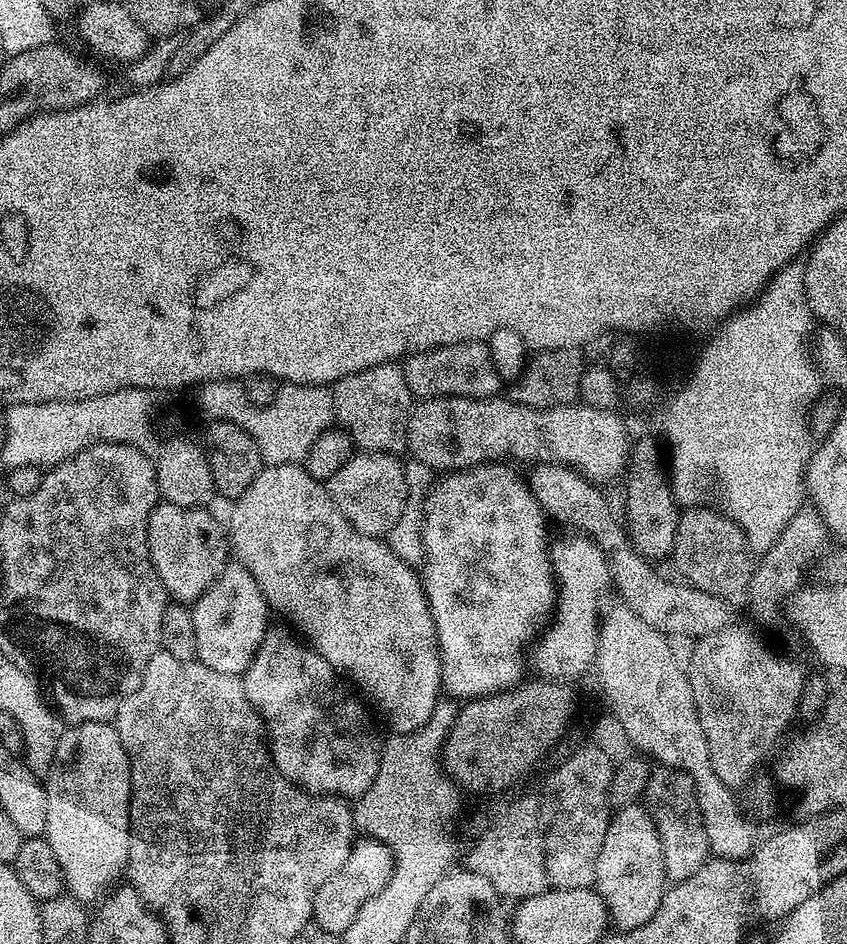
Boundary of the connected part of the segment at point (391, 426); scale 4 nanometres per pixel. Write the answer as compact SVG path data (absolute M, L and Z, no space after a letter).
M399 363L370 366L331 385L332 410L339 427L350 434L353 445L366 452L403 453L408 446L408 413L414 404L412 391Z

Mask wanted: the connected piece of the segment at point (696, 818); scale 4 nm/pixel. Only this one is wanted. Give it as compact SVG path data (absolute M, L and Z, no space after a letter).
M653 767L642 800L662 842L665 877L679 882L690 878L690 874L698 874L698 870L710 859L710 849L690 774L677 768Z

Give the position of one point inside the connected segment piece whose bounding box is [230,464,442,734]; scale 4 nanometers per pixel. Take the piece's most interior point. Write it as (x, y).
(360, 607)

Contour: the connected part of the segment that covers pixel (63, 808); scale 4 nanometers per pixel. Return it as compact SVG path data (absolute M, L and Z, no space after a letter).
M111 723L72 724L69 729L60 733L52 770L46 776L48 801L44 836L50 850L54 850L54 858L58 858L58 866L62 866L67 891L81 902L99 901L117 883L115 880L125 875L128 866L132 837L132 768L128 765L122 738Z

